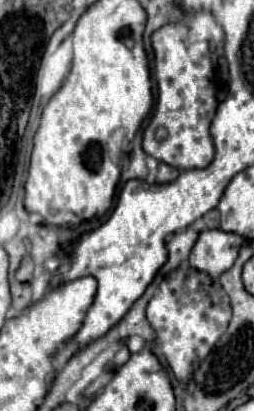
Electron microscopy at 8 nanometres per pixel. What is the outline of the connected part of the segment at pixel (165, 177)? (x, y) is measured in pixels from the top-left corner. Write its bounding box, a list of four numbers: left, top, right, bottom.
[156,163,180,183]

